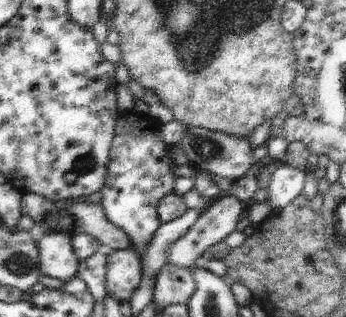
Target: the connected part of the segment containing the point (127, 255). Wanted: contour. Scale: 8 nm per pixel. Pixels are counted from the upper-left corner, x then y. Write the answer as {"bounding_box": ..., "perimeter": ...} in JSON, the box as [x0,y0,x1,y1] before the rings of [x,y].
{"bounding_box":[105,248,141,300],"perimeter":[[[135,248],[125,250],[105,250],[107,258],[107,294],[121,300],[129,300],[131,292],[137,288],[141,278],[141,254]]]}

